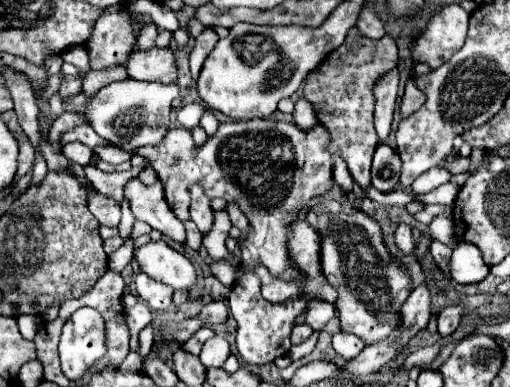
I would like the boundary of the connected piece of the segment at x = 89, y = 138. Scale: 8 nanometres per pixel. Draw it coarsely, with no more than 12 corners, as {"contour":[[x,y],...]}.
{"contour":[[78,126],[62,136],[62,144],[74,140],[92,150],[112,146],[90,126]]}

